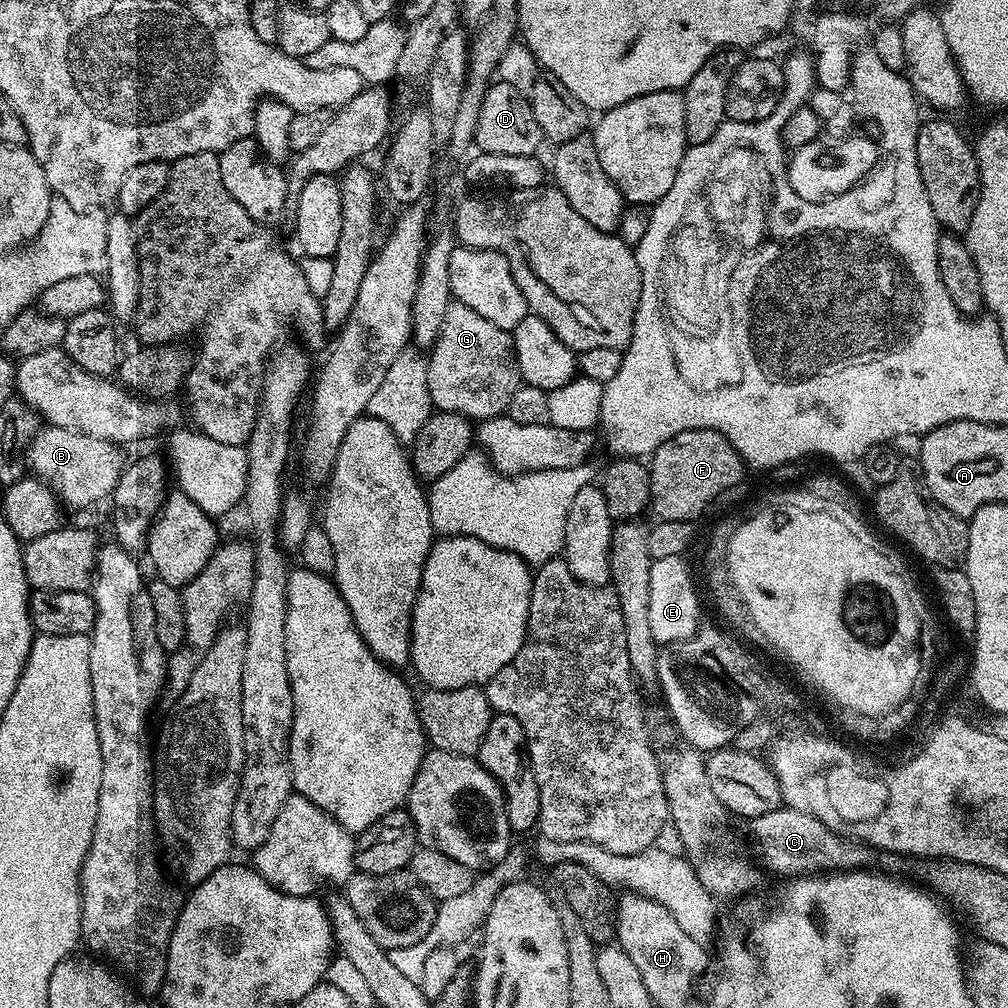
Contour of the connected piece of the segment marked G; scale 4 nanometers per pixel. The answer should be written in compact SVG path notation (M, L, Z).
M452 302L446 310L445 321L441 324L435 344L430 348L430 354L432 356L427 357L426 382L433 409L442 412L457 412L476 422L486 420L489 416L499 416L507 409L510 398L514 398L514 390L522 383L511 331L494 326L494 322L482 318L482 314L459 302Z

